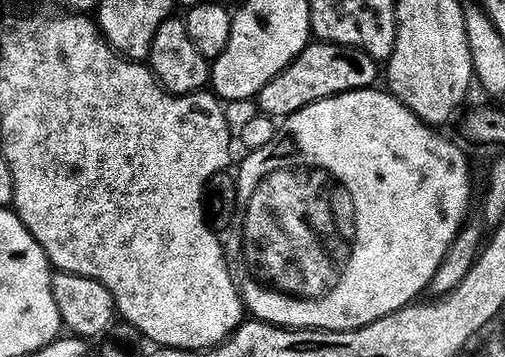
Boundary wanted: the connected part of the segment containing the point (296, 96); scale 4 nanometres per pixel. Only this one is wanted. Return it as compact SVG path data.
M313 42L288 68L262 89L256 98L259 107L257 110L263 116L283 119L322 99L337 97L340 93L373 88L377 84L378 69L379 64L360 49Z

